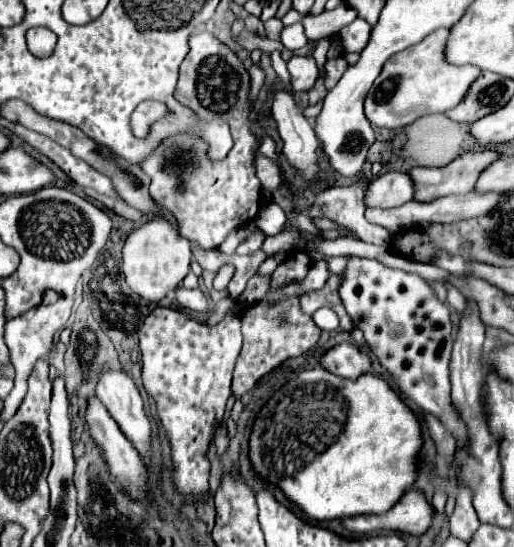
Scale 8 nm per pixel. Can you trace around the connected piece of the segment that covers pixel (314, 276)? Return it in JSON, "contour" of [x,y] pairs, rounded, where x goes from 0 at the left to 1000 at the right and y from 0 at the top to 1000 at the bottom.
{"contour":[[[625,475],[625,479],[609,483],[605,497],[597,501],[597,508],[593,508],[589,516],[558,523],[551,534],[527,534],[527,548],[539,552],[551,537],[558,537],[558,541],[566,541],[566,537],[593,537],[593,534],[601,534],[601,530],[628,527],[632,516],[636,516],[636,508],[640,508],[640,486],[636,486],[632,475]]]}

